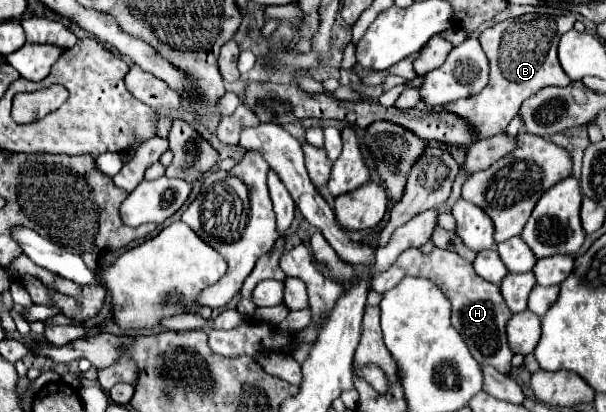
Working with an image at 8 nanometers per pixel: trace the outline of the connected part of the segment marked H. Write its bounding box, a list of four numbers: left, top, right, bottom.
[372,247,512,365]

